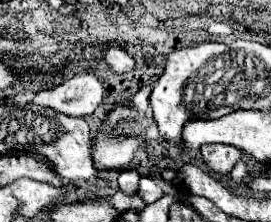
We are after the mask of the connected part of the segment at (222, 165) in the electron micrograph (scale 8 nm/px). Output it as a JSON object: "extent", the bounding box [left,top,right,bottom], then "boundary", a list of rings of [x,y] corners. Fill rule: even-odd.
{"extent":[201,144,241,174],"boundary":[[[205,144],[201,146],[201,152],[205,158],[205,166],[217,174],[229,174],[235,162],[241,158],[241,152],[237,148],[221,144]]]}

